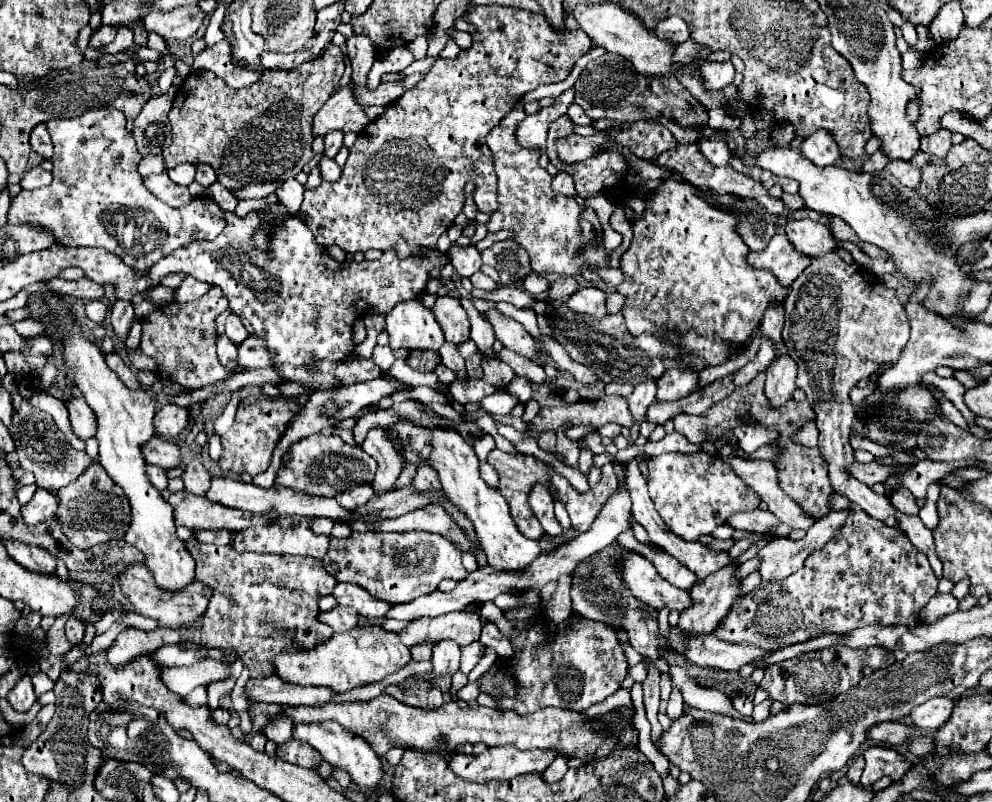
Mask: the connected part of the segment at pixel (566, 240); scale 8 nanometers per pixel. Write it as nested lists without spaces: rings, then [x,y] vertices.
[[[519,101],[501,123],[489,133],[487,145],[495,157],[495,171],[499,177],[499,207],[491,213],[487,223],[489,233],[511,231],[513,239],[529,253],[531,269],[539,275],[575,277],[583,271],[597,271],[599,267],[611,267],[611,255],[603,247],[603,239],[597,239],[595,229],[587,243],[581,245],[583,237],[583,209],[573,197],[555,193],[551,187],[553,175],[539,165],[539,149],[525,149],[515,137],[517,123],[525,119],[523,103]]]

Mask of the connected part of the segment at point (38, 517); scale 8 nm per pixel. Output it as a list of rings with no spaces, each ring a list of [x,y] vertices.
[[[39,487],[35,491],[33,499],[27,505],[21,507],[21,513],[23,513],[27,525],[35,525],[39,521],[45,521],[55,511],[57,511],[57,497],[51,491],[45,491],[45,489],[39,489]]]

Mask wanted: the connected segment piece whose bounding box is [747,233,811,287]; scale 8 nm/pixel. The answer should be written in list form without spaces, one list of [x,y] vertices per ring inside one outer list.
[[[785,233],[773,235],[763,251],[751,251],[747,255],[749,265],[773,271],[783,287],[789,287],[799,277],[799,273],[809,267],[809,261],[811,259],[807,255],[793,249]]]

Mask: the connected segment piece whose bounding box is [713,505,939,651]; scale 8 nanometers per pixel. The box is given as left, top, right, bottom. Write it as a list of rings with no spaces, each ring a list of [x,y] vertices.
[[[851,505],[849,521],[845,521],[841,533],[837,533],[837,537],[833,537],[829,545],[813,551],[797,573],[785,577],[783,581],[765,581],[757,589],[739,597],[713,633],[721,641],[749,643],[767,651],[777,651],[795,643],[815,639],[819,635],[849,633],[867,625],[915,627],[921,623],[919,611],[937,593],[937,585],[939,579],[935,577],[929,559],[925,557],[925,553],[911,545],[903,531],[873,519],[859,507]]]

